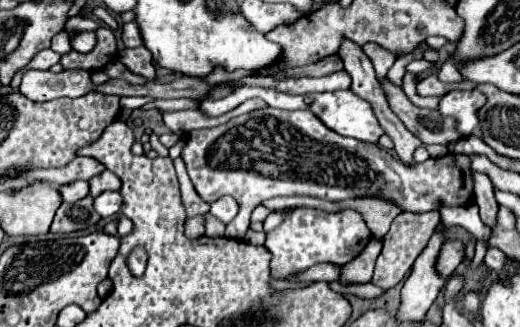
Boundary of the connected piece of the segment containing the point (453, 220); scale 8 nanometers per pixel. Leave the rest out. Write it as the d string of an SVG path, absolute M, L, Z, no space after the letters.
M467 204L467 206L457 206L457 208L441 208L441 218L445 226L463 226L467 228L477 240L489 242L493 236L493 230L481 222L477 204Z

